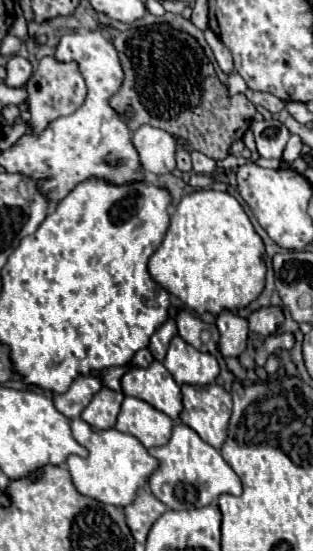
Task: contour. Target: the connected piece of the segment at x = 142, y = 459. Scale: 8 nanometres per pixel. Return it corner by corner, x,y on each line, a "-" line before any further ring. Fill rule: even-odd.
81,418
73,420
71,428
73,428
75,440
89,450
87,458
79,458
79,456
67,458
67,466
75,488
83,496
89,496
93,500
99,500
103,504
111,504
117,508
125,508
133,504
133,500
137,498
137,492
143,486
147,486
149,476
159,468
159,462
153,456
149,456
145,446
131,434
123,434
115,428
95,430

